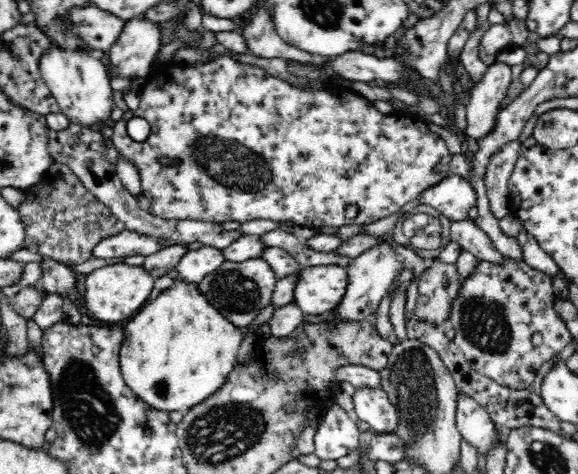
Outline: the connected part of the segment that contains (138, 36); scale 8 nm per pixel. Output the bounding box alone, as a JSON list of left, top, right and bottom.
[109,18,163,78]

